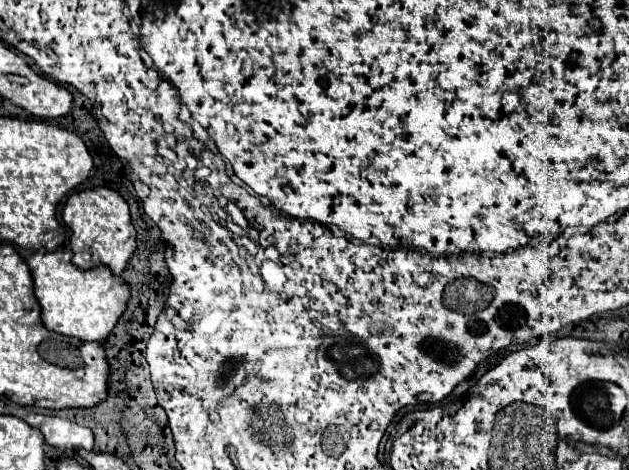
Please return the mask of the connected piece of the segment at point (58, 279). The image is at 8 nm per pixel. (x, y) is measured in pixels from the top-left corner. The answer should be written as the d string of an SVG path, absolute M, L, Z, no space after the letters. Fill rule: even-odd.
M37 250L27 258L31 276L33 276L33 284L35 284L35 298L41 304L41 322L47 330L53 330L57 334L63 336L73 336L79 338L83 342L103 342L113 326L117 324L119 316L125 310L127 298L129 298L129 288L123 284L121 278L113 276L109 268L91 268L91 270L79 270L73 262L71 262L71 250Z

